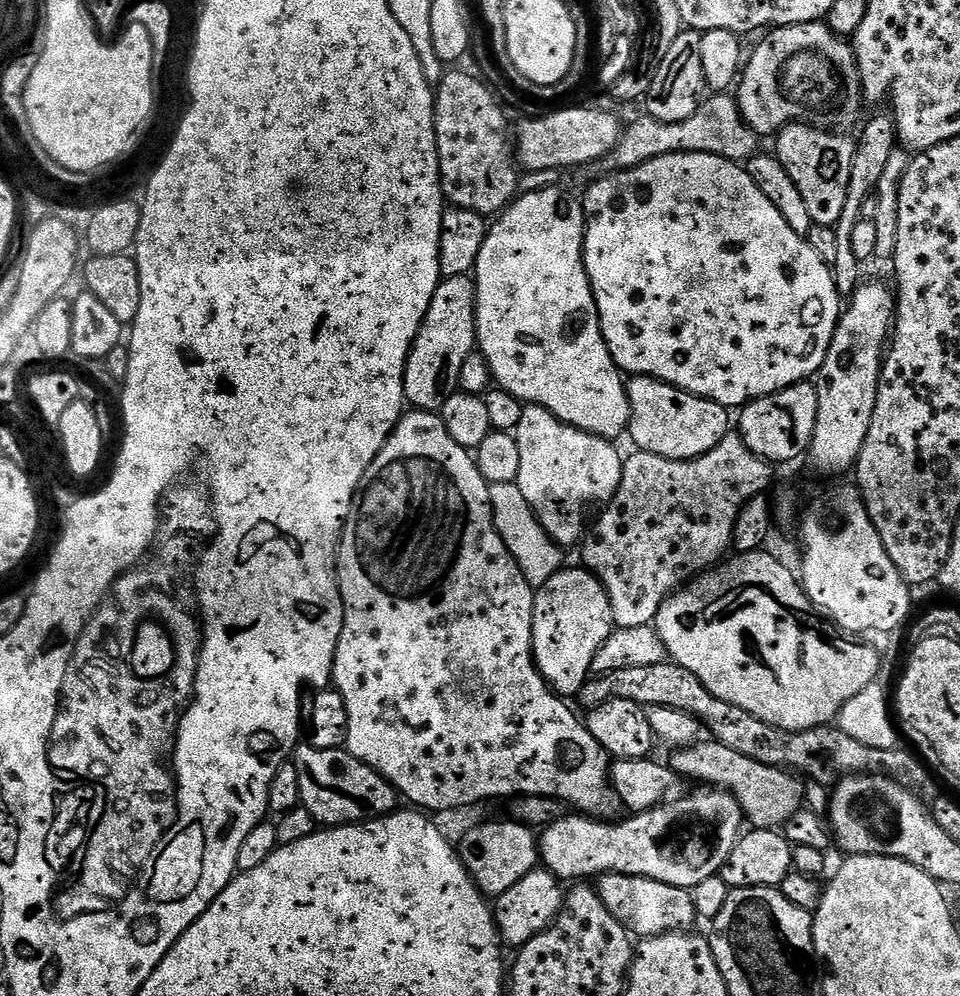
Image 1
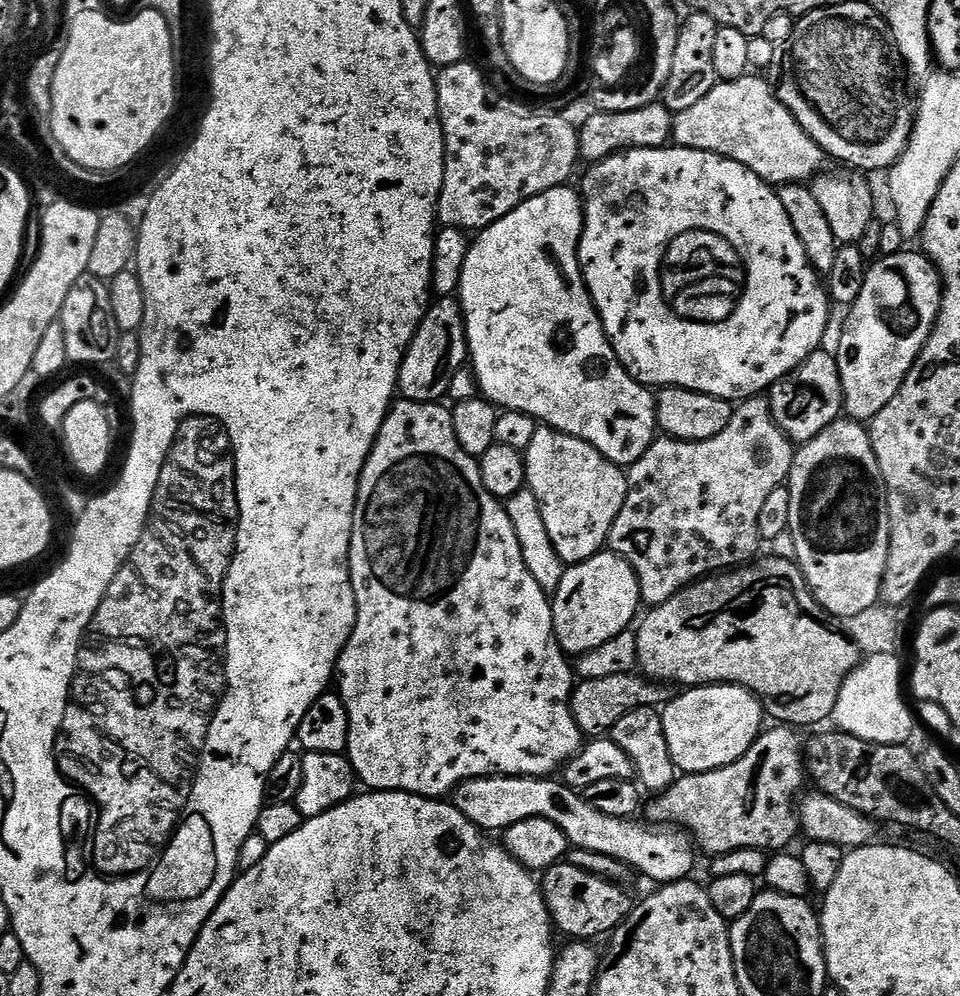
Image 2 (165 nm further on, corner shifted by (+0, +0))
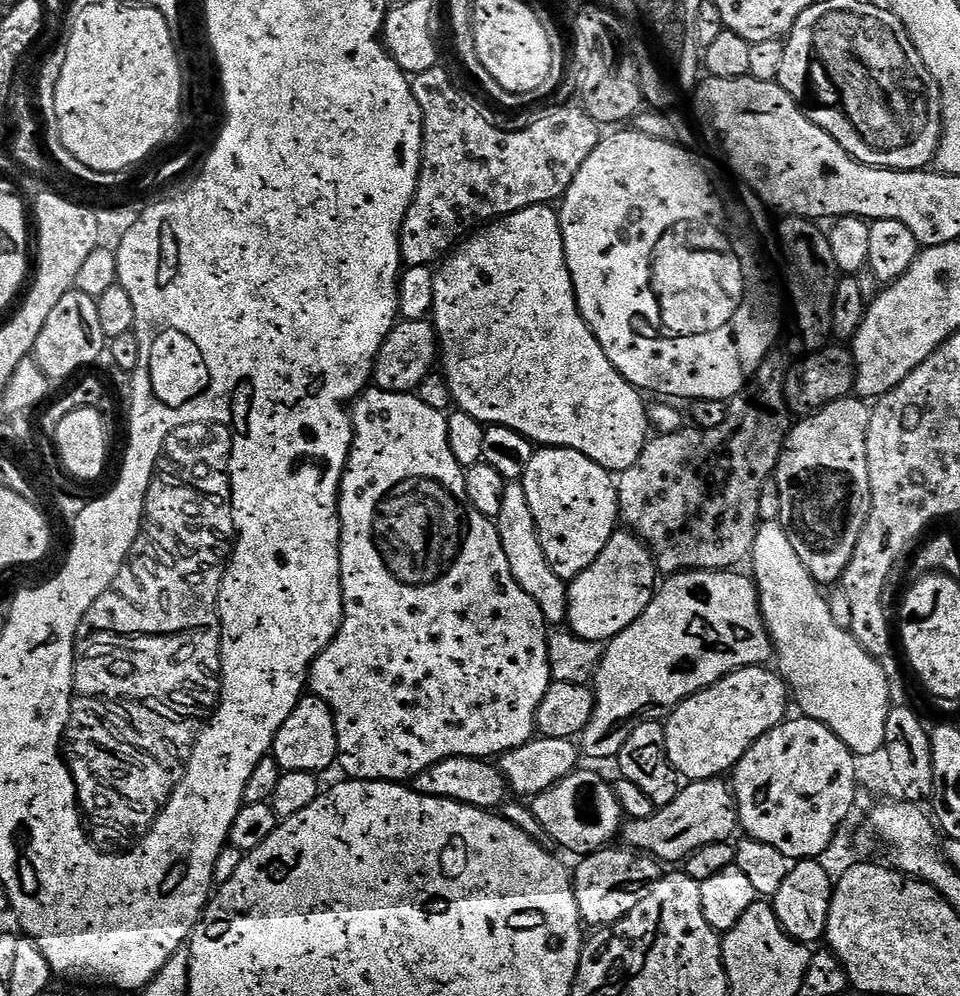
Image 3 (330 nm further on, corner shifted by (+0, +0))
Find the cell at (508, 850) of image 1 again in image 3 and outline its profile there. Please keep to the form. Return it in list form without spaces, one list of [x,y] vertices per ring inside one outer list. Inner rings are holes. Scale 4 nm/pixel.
[[[571,772],[569,776],[562,778],[562,782],[550,786],[550,790],[531,797],[530,807],[551,843],[573,852],[576,858],[583,858],[591,852],[609,847],[615,841],[612,839],[621,835],[626,823],[615,787],[611,783],[607,784],[596,772]]]

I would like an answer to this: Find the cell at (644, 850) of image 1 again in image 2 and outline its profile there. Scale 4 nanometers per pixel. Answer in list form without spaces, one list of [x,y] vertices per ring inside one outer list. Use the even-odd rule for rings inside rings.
[[[772,726],[769,730],[761,731],[760,735],[757,736],[756,741],[750,746],[750,750],[746,754],[742,754],[742,758],[738,758],[738,762],[734,762],[730,766],[722,766],[718,770],[710,770],[709,772],[704,772],[703,774],[694,774],[693,776],[684,774],[679,778],[673,779],[672,784],[669,786],[665,792],[659,793],[655,797],[656,800],[648,808],[649,821],[655,822],[660,826],[672,825],[681,830],[683,830],[691,839],[694,841],[695,847],[700,848],[705,852],[708,858],[713,856],[721,856],[727,852],[733,852],[734,850],[742,850],[743,848],[758,848],[761,850],[769,850],[768,848],[776,848],[772,850],[784,850],[788,843],[792,840],[792,835],[797,835],[798,832],[798,820],[794,815],[794,801],[801,795],[800,787],[803,786],[804,780],[806,784],[806,768],[802,763],[801,748],[802,740],[799,740],[795,736],[793,729],[788,726]]]

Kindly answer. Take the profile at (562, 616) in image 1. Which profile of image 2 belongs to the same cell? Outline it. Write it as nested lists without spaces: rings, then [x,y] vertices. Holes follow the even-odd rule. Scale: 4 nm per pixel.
[[[601,550],[588,560],[582,560],[565,567],[558,586],[550,596],[552,635],[556,647],[569,657],[579,658],[585,652],[602,646],[602,642],[610,642],[610,638],[629,631],[630,625],[628,623],[632,619],[634,619],[633,621],[637,619],[636,604],[638,605],[636,578],[632,575],[632,569],[613,552]]]

